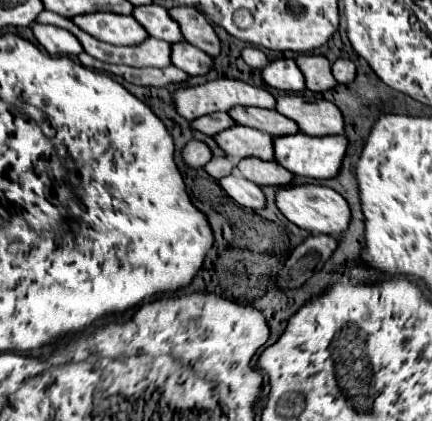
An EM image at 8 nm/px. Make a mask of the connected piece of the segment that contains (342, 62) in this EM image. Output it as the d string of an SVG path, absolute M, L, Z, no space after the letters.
M337 59L333 63L333 75L339 83L351 83L357 75L357 69L355 69L355 63L351 59Z

